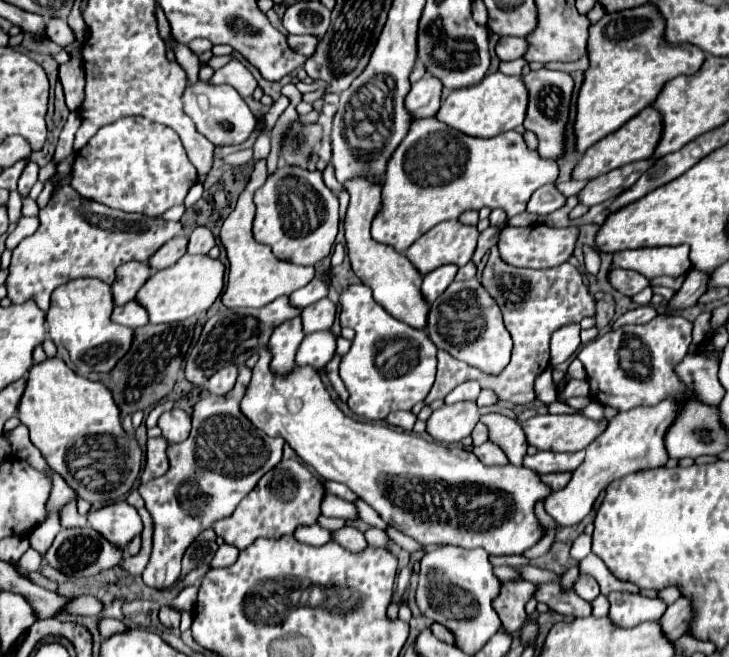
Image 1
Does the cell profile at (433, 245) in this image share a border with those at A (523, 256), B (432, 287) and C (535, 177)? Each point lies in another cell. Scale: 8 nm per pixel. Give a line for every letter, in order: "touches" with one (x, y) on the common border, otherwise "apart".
A: apart
B: touches (441, 265)
C: touches (428, 231)

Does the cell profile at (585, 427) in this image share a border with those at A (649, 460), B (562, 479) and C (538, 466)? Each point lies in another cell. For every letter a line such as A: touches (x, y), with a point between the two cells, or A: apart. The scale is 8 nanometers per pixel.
A: touches (597, 436)
B: apart
C: touches (561, 452)

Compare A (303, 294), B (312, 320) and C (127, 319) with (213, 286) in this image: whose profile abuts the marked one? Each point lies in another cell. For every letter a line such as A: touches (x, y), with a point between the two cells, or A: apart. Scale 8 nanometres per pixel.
A: apart
B: apart
C: touches (144, 308)

